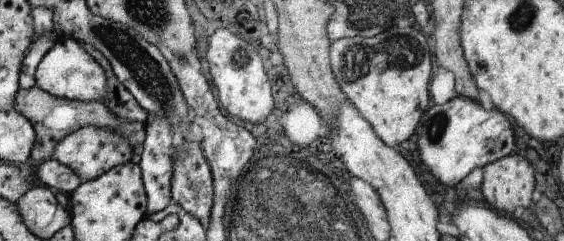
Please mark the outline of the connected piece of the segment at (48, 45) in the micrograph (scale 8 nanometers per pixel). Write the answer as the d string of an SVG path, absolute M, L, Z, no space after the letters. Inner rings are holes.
M44 31L32 45L22 62L20 84L21 89L30 89L36 86L35 71L44 55L52 49L53 44L59 39L59 35L53 31Z

